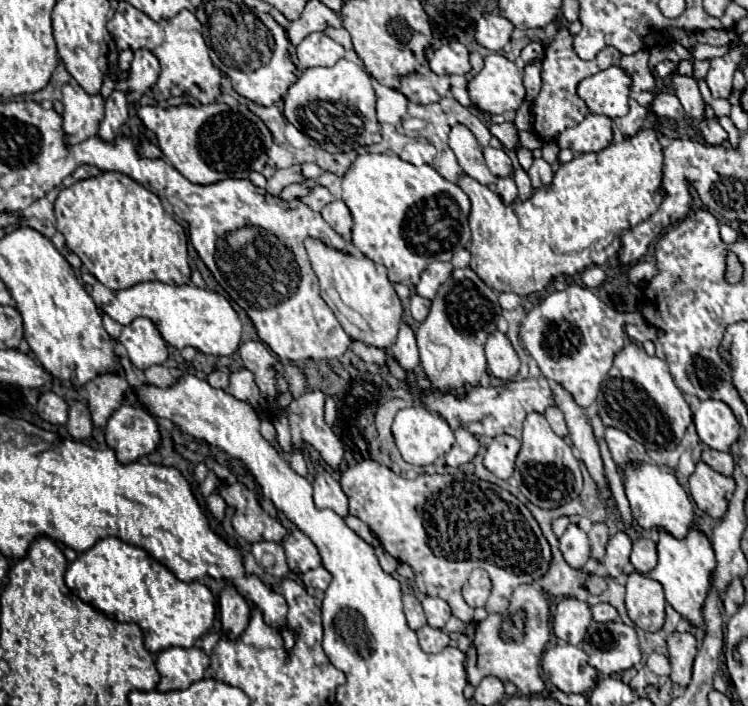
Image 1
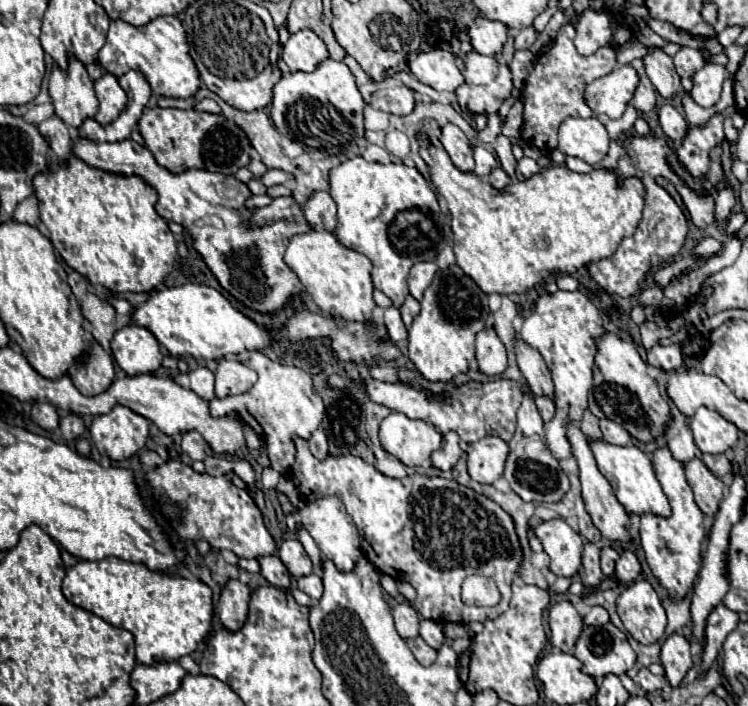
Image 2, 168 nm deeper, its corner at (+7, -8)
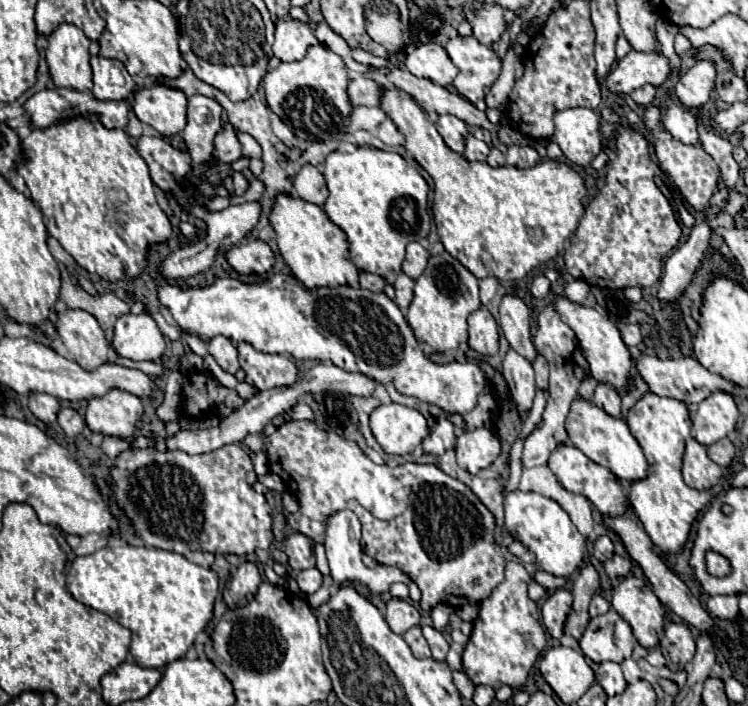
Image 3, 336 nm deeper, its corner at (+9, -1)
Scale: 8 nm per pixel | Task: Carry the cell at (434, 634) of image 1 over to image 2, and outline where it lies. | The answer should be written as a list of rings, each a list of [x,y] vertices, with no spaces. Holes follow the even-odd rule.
[[[420,636],[410,638],[410,640],[406,640],[406,642],[408,642],[410,650],[414,652],[416,660],[418,660],[422,666],[430,666],[430,664],[436,660],[436,650],[430,648],[430,646],[420,638]]]

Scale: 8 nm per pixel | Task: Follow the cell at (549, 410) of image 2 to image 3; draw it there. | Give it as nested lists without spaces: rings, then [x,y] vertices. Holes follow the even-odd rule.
[[[542,355],[536,357],[534,361],[534,371],[536,371],[536,387],[538,389],[548,389],[548,363]]]

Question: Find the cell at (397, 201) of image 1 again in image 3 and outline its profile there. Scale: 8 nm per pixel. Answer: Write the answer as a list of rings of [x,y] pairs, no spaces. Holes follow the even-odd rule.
[[[358,147],[354,153],[332,151],[324,163],[324,179],[330,191],[324,211],[348,235],[352,263],[394,285],[402,271],[406,245],[430,233],[428,183],[398,153],[368,147]]]

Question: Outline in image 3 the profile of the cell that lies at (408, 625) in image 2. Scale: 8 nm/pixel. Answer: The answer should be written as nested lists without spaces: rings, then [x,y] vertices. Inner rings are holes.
[[[390,599],[386,605],[386,621],[390,625],[390,629],[398,635],[406,633],[408,629],[420,625],[420,613],[416,609],[414,603],[406,601],[406,599]]]

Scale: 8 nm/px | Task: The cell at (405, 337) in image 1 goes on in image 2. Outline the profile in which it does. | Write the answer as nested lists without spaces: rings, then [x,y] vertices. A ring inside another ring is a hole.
[[[390,306],[390,308],[384,310],[384,324],[386,324],[388,334],[390,334],[390,338],[392,338],[394,342],[404,340],[404,338],[408,336],[406,326],[404,326],[404,322],[402,322],[402,318],[400,318],[400,310],[398,310],[398,308]]]

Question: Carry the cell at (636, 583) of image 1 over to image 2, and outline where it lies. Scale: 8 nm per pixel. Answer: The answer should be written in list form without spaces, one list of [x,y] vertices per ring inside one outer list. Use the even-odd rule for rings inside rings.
[[[646,580],[630,584],[616,600],[618,616],[624,628],[640,644],[654,644],[664,634],[666,612],[658,594]]]

